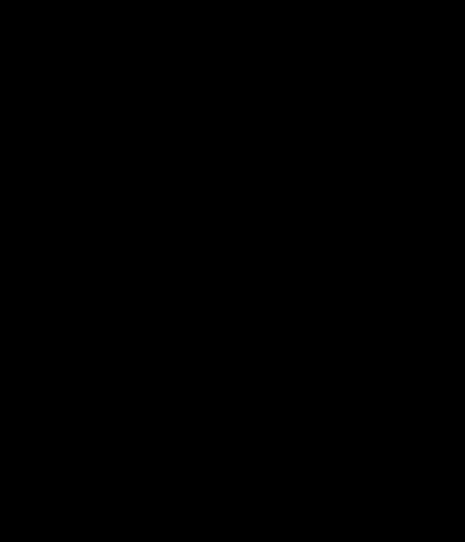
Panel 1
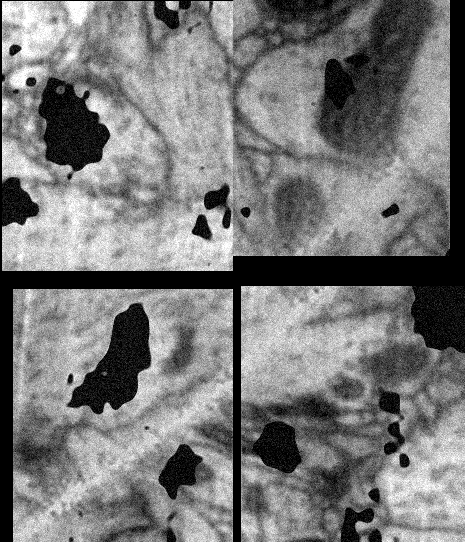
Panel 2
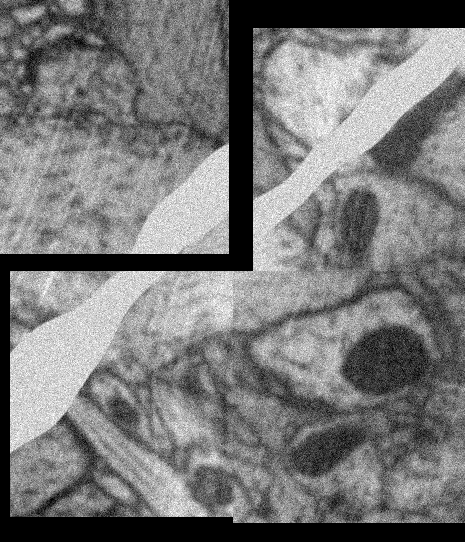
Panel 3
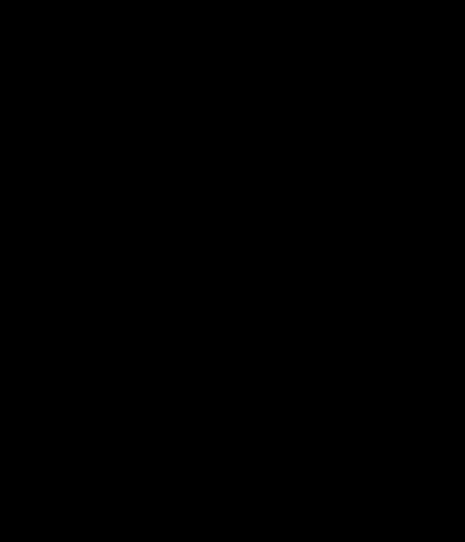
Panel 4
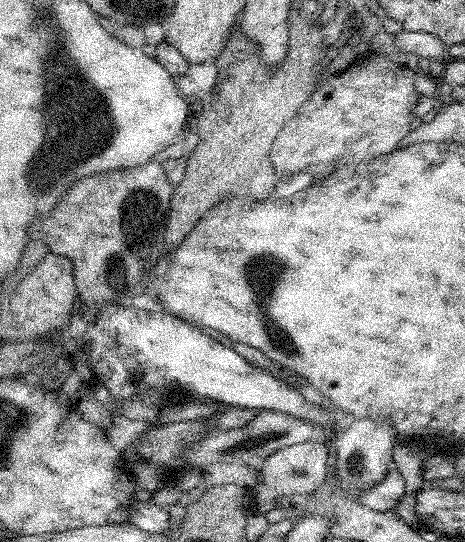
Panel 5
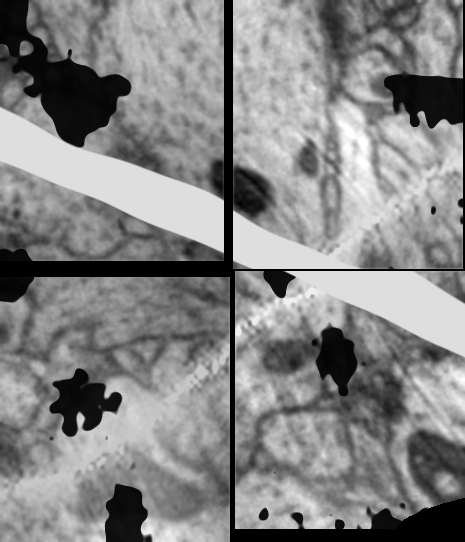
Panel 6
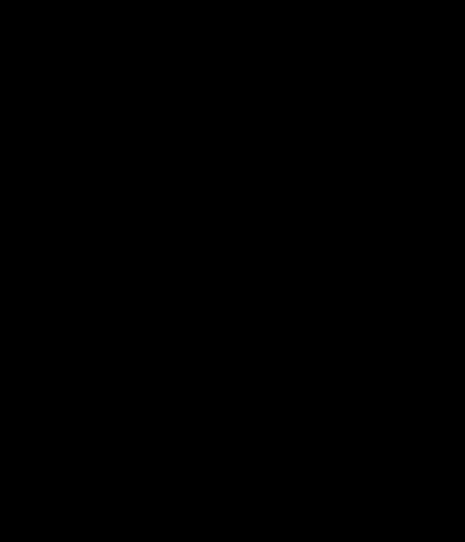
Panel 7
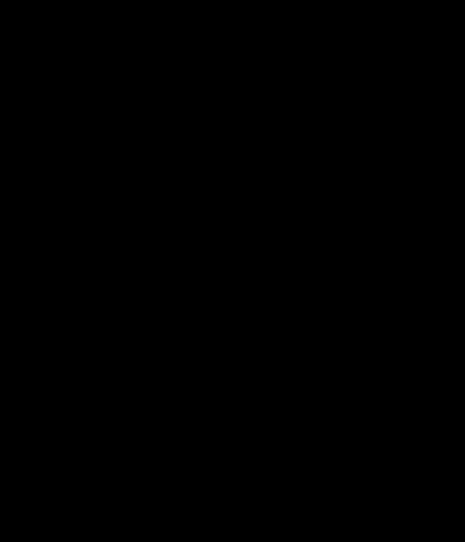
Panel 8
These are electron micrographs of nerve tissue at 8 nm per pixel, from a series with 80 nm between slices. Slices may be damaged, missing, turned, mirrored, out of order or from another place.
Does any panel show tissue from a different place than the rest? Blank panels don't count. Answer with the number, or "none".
none

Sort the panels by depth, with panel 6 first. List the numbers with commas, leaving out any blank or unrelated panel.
6, 5, 2, 3

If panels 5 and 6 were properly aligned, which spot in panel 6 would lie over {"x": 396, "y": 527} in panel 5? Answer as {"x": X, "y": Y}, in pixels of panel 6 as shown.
{"x": 420, "y": 35}

